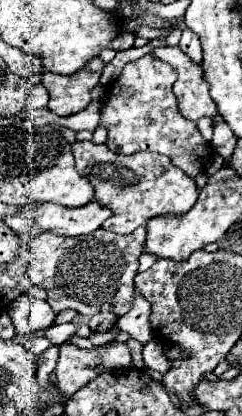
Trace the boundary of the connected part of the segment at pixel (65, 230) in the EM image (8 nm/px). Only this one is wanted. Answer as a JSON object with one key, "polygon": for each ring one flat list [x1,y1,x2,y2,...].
{"polygon":[[94,201,76,209,44,203,40,207,34,207,32,213,34,213,34,225,42,223,42,231,52,231,56,235,66,235,66,237,92,233,104,223,104,219,112,215,110,209]]}

